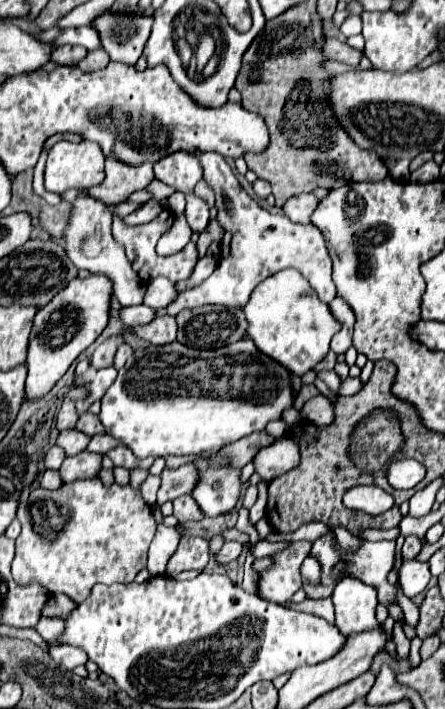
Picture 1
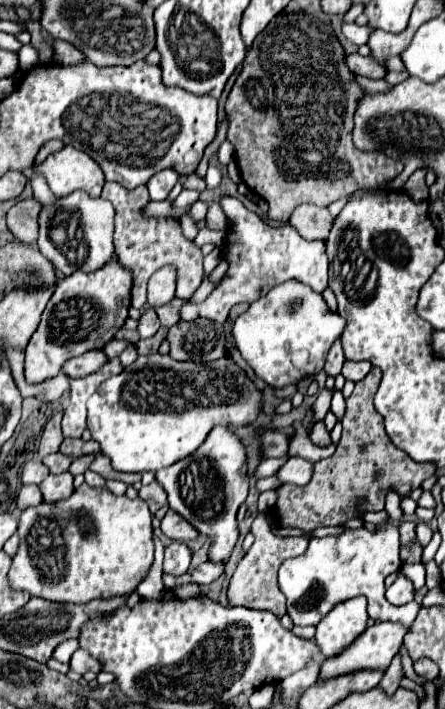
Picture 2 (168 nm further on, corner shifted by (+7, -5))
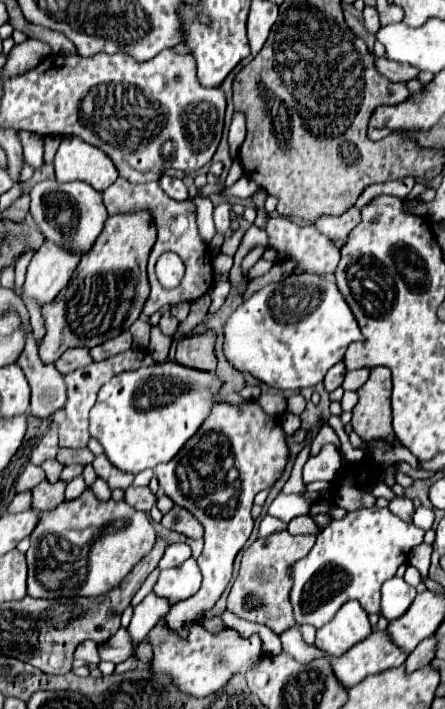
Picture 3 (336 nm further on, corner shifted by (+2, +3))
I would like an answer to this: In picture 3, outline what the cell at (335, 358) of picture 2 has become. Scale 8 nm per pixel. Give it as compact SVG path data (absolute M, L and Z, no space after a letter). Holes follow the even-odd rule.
M341 361L341 363L337 363L335 367L331 367L329 373L325 375L325 381L323 381L325 391L327 391L327 393L335 391L335 389L343 383L343 377L345 377L345 365L343 365L343 361Z

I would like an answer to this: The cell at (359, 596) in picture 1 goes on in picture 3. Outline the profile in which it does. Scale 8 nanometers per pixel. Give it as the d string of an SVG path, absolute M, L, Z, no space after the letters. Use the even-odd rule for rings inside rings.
M349 601L325 627L317 629L315 647L331 657L339 657L369 635L371 625L367 613L361 609L357 601Z

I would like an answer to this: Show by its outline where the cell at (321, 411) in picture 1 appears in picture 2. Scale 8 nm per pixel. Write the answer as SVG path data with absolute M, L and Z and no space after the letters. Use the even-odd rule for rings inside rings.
M318 421L318 423L314 423L314 427L310 429L308 437L310 437L310 441L314 441L314 445L320 445L320 447L326 447L326 445L330 445L330 431L326 429L324 421Z

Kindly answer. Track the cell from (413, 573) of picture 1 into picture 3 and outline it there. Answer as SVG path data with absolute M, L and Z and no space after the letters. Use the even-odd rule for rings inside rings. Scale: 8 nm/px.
M401 577L385 581L385 587L381 587L381 617L385 617L389 623L399 619L409 609L415 595L415 587L407 585Z

